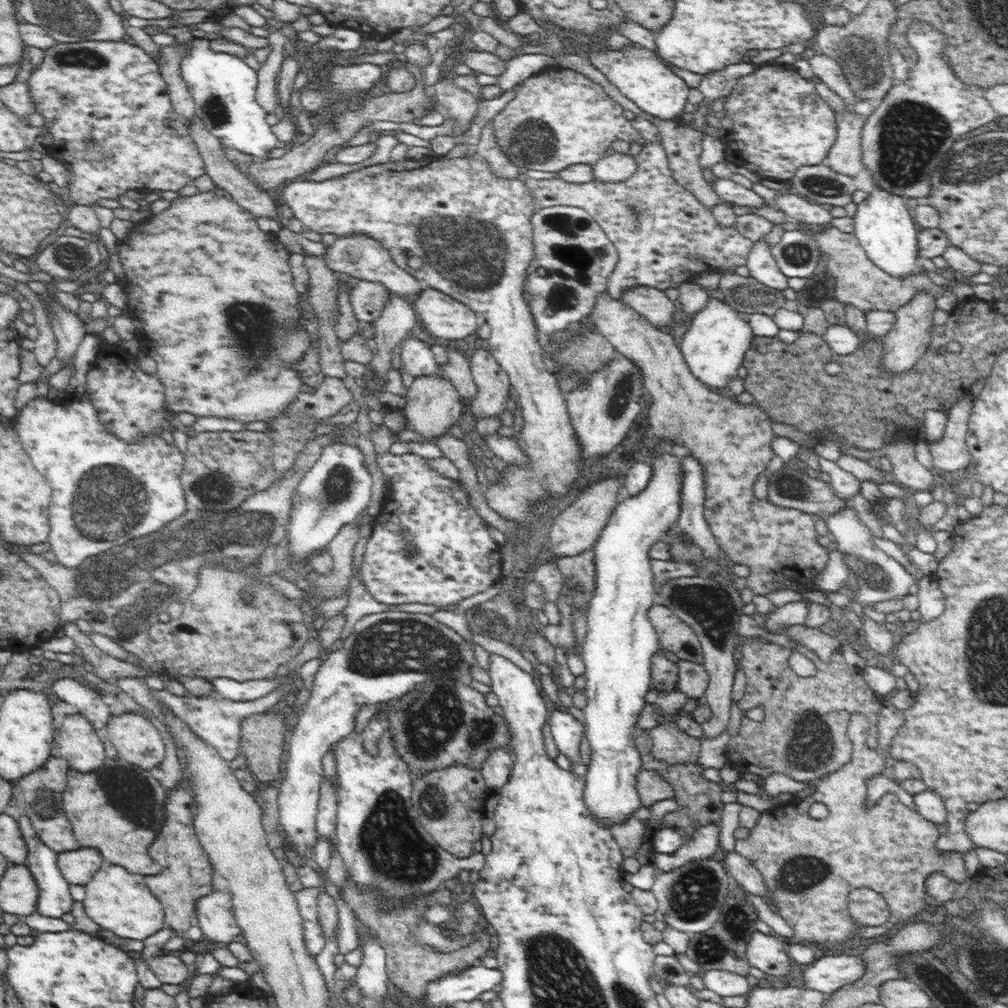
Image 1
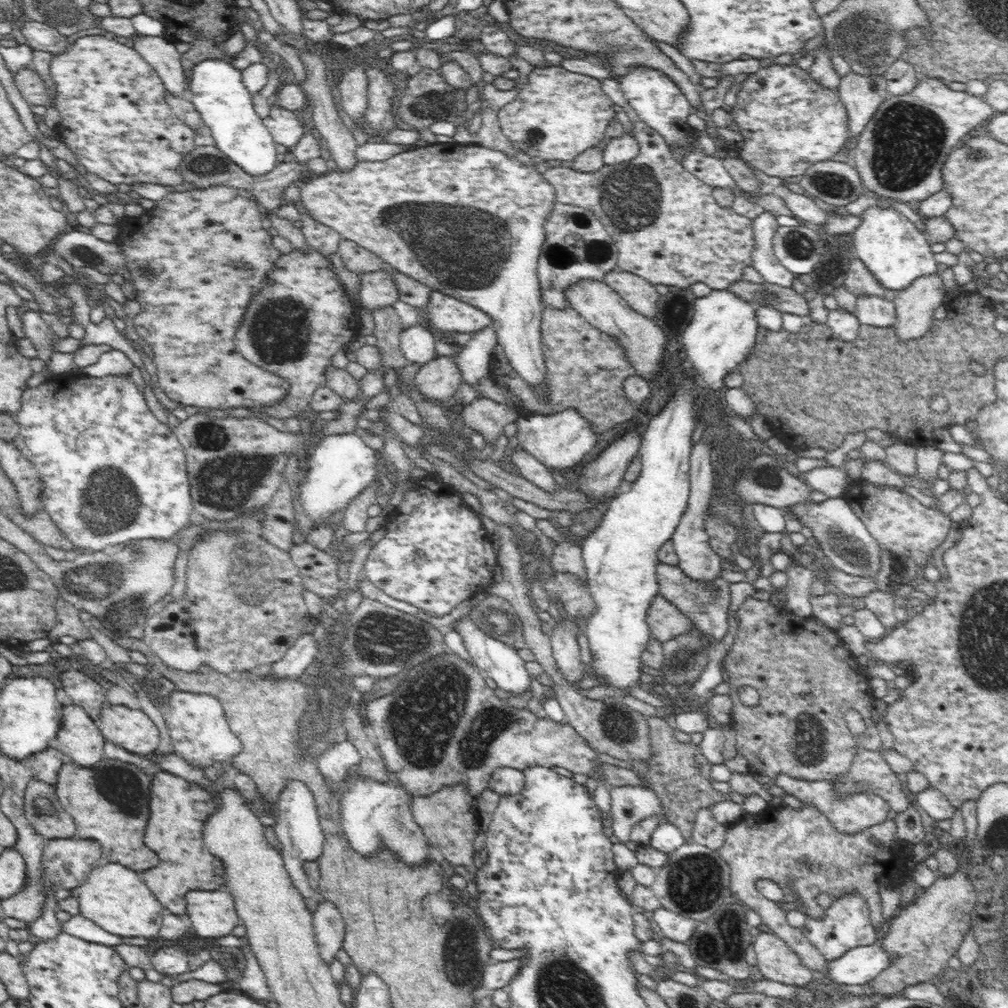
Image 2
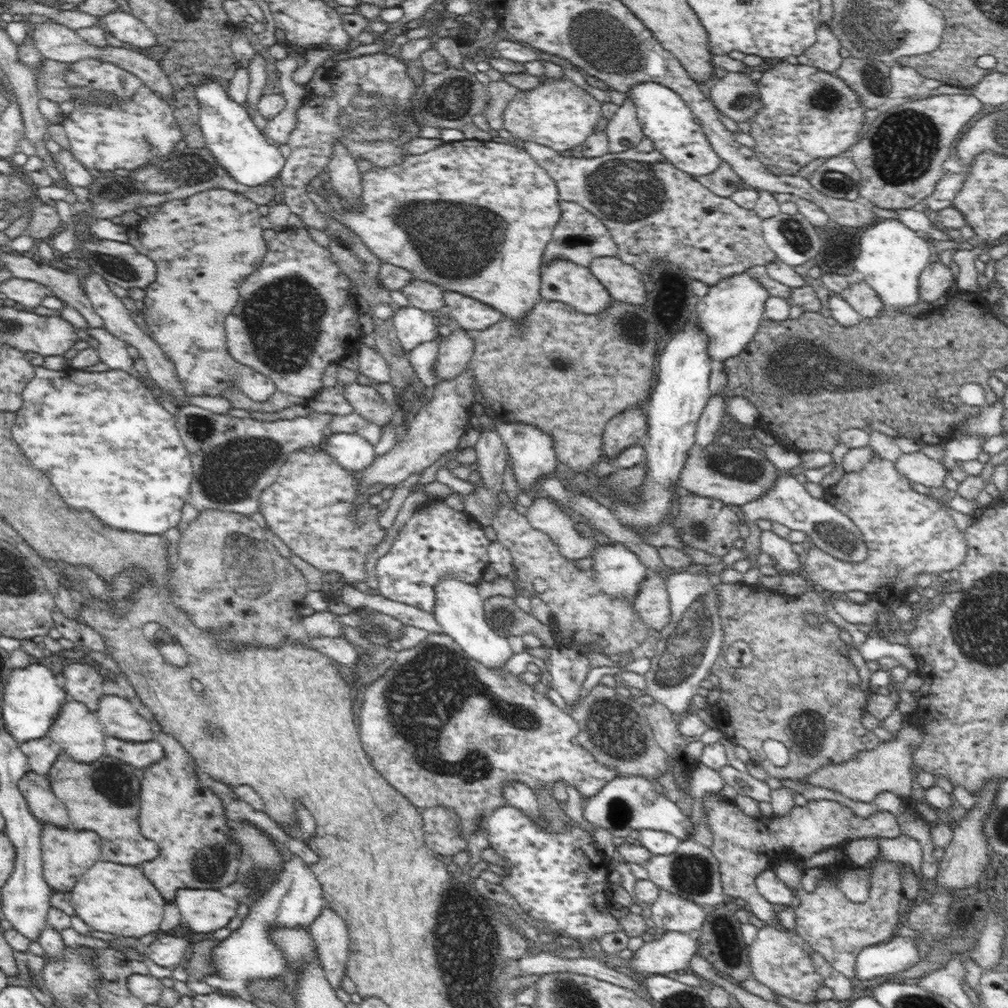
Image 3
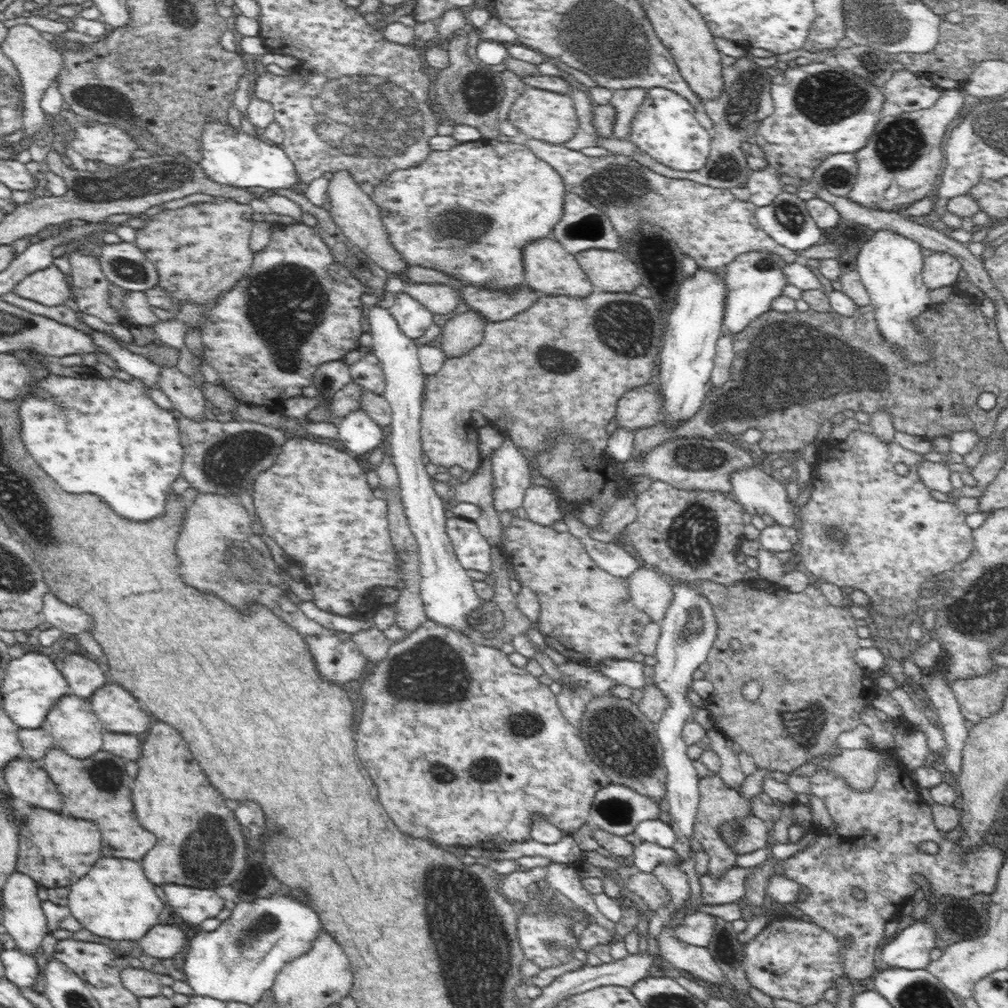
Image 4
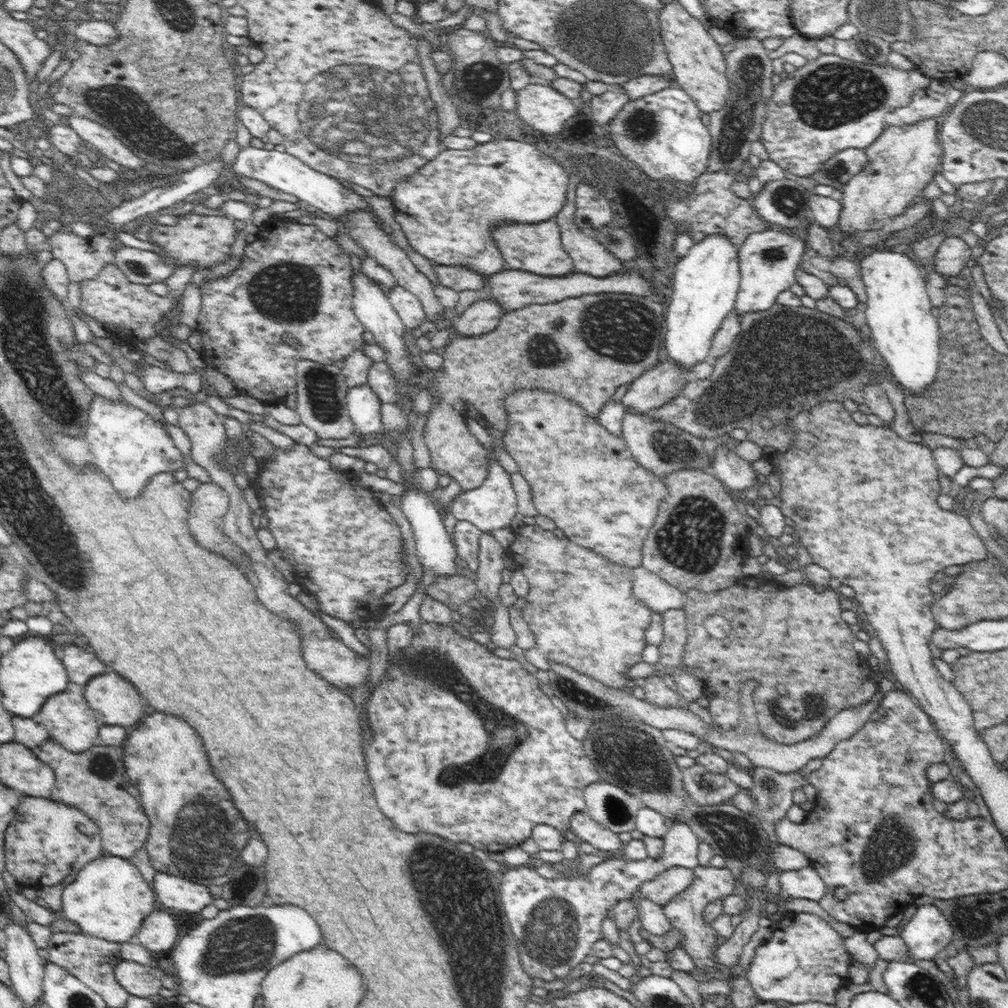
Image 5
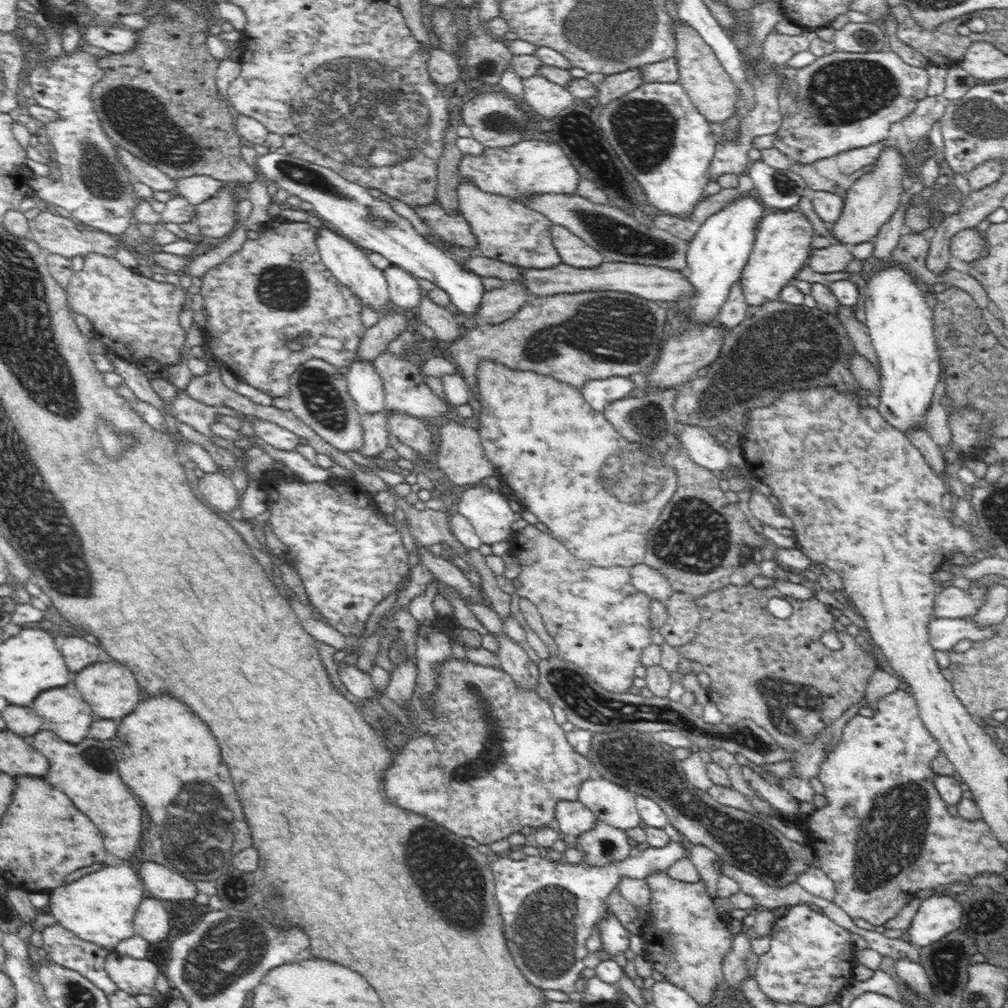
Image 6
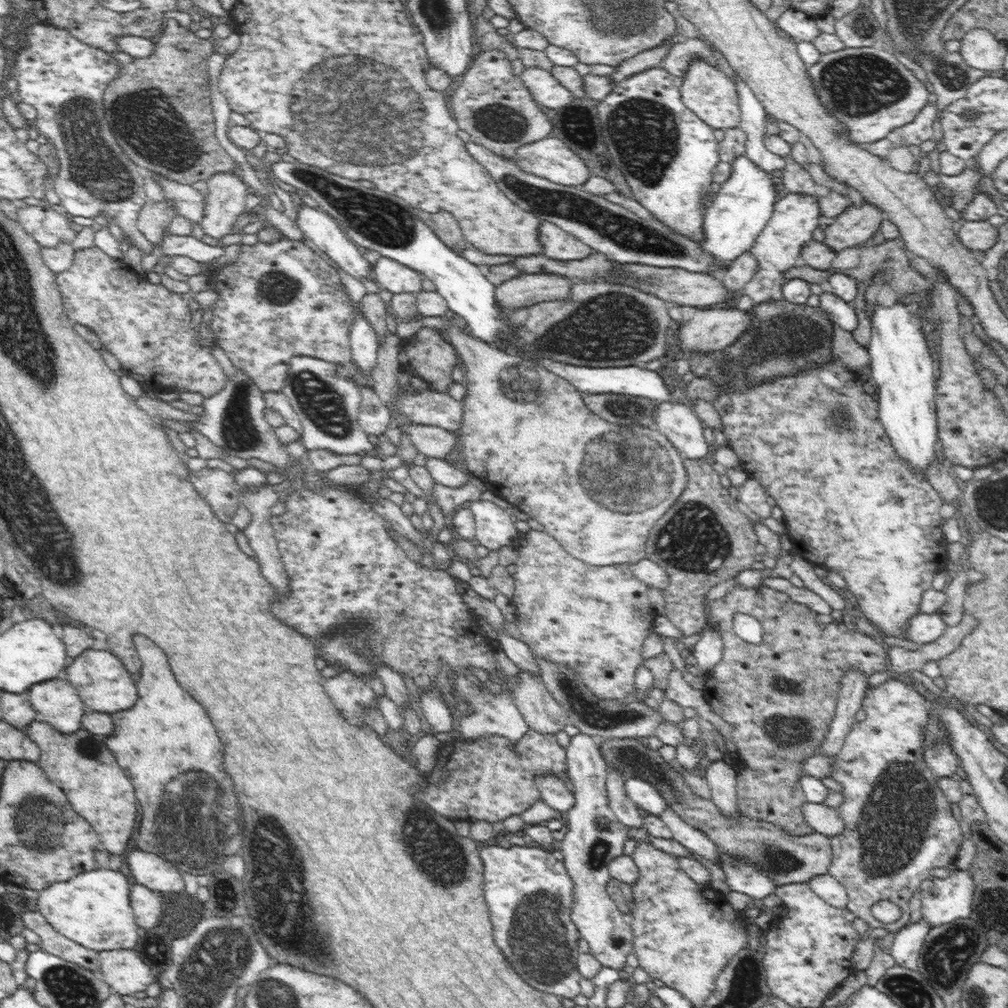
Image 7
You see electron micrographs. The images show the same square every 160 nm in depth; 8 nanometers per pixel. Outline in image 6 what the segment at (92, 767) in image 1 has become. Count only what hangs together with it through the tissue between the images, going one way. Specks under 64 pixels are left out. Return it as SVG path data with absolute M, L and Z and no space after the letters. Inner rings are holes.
M73 684L40 692L31 708L41 716L43 731L54 732L69 744L84 742L96 719L92 708Z

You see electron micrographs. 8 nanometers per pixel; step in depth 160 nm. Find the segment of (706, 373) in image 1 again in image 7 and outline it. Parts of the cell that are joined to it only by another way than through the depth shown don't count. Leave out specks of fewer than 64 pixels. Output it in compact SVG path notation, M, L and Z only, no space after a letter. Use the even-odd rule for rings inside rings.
M789 193L783 198L780 198L778 202L774 203L773 214L768 220L768 224L764 226L763 232L758 235L756 242L752 246L750 252L756 258L758 267L754 277L744 286L742 294L737 298L736 307L743 311L748 311L754 306L758 306L764 301L778 301L783 299L783 285L786 280L784 280L784 271L796 267L796 259L800 256L802 252L802 246L806 242L813 240L812 235L814 230L819 227L819 218L821 217L820 205L818 205L817 197L806 194L799 193Z

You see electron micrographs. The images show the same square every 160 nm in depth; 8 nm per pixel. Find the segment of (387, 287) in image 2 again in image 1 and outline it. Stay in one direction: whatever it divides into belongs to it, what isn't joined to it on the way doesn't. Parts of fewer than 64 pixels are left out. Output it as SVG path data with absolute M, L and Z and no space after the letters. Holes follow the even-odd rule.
M356 280L349 292L355 318L359 322L373 323L389 300L389 291L378 282Z

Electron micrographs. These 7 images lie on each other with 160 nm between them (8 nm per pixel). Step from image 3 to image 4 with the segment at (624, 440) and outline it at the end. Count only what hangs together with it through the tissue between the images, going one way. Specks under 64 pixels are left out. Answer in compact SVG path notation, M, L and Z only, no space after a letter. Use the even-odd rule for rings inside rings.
M646 383L624 393L617 402L615 418L618 426L635 432L637 428L649 427L659 422L662 413L662 395L658 386Z

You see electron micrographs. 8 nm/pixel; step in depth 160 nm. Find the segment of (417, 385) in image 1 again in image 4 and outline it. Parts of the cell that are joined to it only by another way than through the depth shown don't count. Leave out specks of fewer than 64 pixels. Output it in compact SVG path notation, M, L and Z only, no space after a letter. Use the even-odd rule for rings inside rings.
M472 309L446 321L440 338L440 348L445 356L458 358L478 346L483 339L486 323L482 315Z

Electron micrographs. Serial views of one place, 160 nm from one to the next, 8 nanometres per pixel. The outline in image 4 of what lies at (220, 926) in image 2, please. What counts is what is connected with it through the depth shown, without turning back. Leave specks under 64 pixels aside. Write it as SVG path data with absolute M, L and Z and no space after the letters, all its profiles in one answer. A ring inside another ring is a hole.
M163 884L161 886L166 894L166 900L176 914L176 918L186 920L190 924L201 924L207 918L214 918L224 908L224 899L220 897L214 889L196 888L179 884Z

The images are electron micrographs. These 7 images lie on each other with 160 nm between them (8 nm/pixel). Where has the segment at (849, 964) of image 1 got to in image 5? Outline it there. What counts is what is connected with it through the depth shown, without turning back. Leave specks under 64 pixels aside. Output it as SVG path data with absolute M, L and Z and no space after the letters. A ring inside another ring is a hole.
M921 905L900 933L910 959L933 960L952 940L952 925L936 905Z

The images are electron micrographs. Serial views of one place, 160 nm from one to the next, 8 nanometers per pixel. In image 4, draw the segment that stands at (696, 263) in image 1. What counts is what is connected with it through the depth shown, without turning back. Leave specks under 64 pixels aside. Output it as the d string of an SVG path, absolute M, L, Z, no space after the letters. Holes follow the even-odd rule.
M536 139L526 140L524 145L560 174L567 193L574 193L582 197L596 208L602 209L606 217L610 218L622 241L622 246L618 250L620 253L630 250L631 240L640 227L651 224L651 226L660 226L665 232L668 232L672 242L679 247L684 256L690 256L697 263L698 268L721 272L730 262L734 262L740 254L746 254L746 252L770 252L780 256L787 264L796 263L797 254L775 243L771 236L763 232L757 224L757 206L750 200L738 200L730 190L698 184L692 180L662 177L650 168L637 164L635 160L620 154L588 157L580 151L570 150L562 144L551 145Z

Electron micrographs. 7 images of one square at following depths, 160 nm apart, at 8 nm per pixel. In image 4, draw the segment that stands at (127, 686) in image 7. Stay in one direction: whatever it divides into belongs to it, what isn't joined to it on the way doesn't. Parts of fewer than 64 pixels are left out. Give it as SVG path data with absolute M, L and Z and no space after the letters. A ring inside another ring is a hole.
M105 683L88 700L105 731L144 736L150 730L150 716L122 685Z

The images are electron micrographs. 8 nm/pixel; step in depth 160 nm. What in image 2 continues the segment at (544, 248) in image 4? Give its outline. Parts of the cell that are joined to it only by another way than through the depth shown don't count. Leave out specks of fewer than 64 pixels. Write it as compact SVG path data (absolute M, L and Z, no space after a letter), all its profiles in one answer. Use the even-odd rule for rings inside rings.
M578 280L578 284L566 290L566 301L592 326L614 337L625 348L627 361L633 365L636 375L650 382L656 378L656 373L662 373L665 369L665 364L662 366L666 358L664 356L664 348L666 348L664 332L656 326L652 318L632 310L610 286L598 280Z

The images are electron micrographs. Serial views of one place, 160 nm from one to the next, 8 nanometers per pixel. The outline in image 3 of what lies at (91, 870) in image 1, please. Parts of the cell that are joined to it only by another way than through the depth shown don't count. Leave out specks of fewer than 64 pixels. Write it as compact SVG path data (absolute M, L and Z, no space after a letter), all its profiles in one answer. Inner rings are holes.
M44 823L42 830L43 877L52 889L71 892L83 874L101 857L101 837L90 830L70 830L57 828L52 823Z

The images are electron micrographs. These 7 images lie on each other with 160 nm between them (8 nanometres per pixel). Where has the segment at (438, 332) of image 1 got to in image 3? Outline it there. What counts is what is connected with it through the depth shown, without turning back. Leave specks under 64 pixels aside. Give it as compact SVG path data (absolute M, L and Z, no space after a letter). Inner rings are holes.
M446 291L442 314L454 318L469 333L486 330L503 319L500 311L458 292Z

